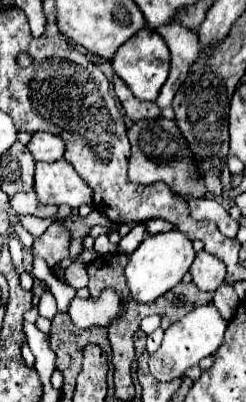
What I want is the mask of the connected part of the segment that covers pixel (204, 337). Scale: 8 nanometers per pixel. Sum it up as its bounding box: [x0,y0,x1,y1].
[149,304,227,382]

